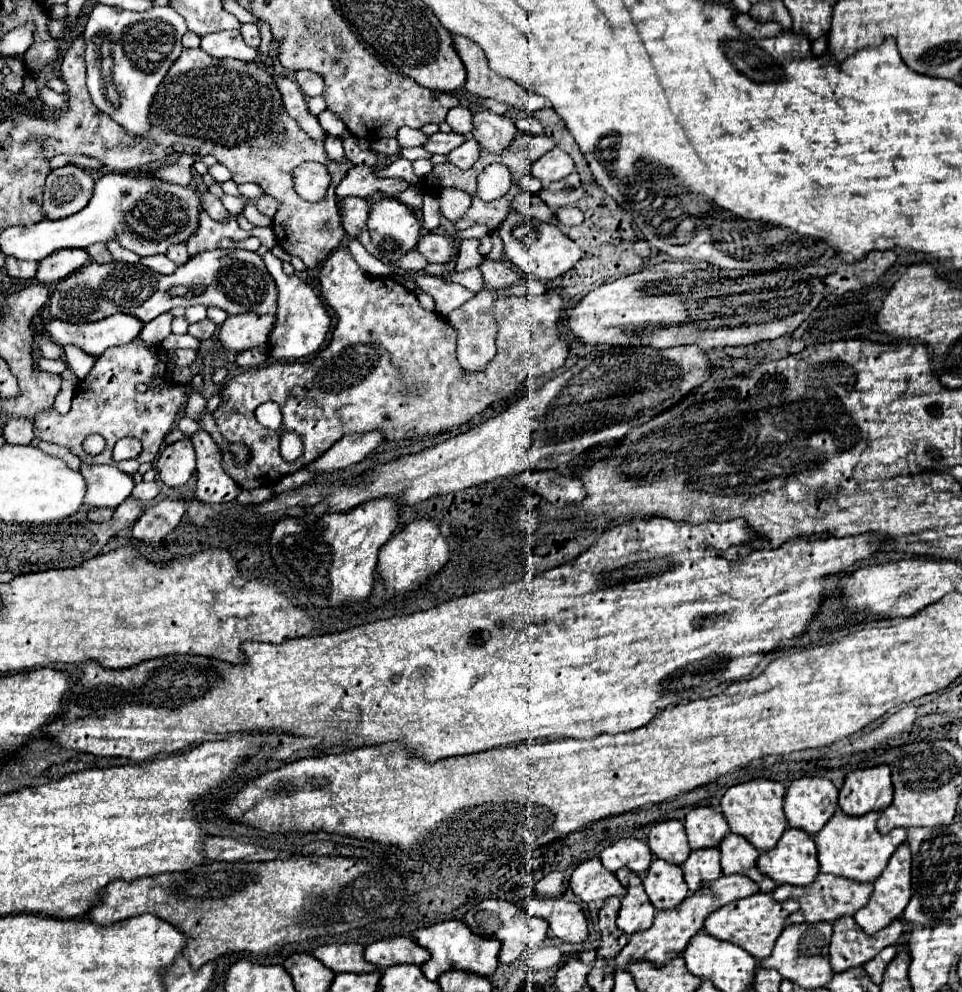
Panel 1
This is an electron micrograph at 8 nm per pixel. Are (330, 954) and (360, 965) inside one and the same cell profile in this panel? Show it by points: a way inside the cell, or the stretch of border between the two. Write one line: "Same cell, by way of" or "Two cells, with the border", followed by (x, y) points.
Same cell, by way of (334, 964)

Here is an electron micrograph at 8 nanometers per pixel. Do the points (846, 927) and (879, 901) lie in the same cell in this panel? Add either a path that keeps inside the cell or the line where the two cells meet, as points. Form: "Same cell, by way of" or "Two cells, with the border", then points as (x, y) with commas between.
Two cells, with the border (854, 916), (856, 923), (867, 934), (877, 933), (889, 927), (890, 923), (893, 923), (896, 919), (902, 919)

